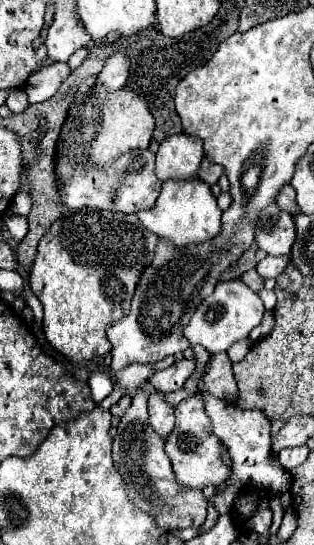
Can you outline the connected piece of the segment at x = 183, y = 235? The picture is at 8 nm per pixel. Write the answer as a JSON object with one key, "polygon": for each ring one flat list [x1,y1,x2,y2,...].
{"polygon":[[198,178,188,180,168,180,162,184,162,192,152,210,142,210,136,214,140,222,160,238,166,238,178,246,186,246,192,242,212,240,220,232,220,216,222,210,216,204,210,186]]}

